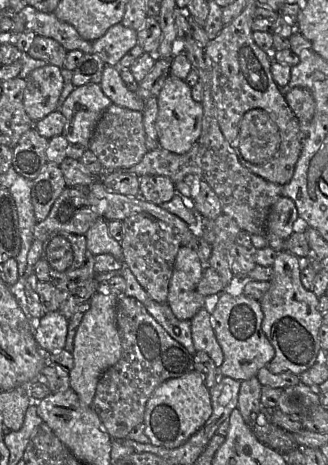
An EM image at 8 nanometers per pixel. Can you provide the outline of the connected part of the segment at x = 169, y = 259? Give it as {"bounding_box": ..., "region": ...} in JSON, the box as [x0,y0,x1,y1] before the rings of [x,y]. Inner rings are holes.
{"bounding_box":[120,214,182,303],"region":[[[141,214],[131,215],[122,222],[123,239],[120,244],[124,255],[124,265],[129,267],[139,284],[154,301],[167,303],[170,279],[182,244],[169,229],[162,228],[158,222]]]}

